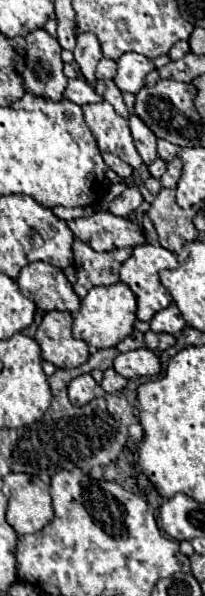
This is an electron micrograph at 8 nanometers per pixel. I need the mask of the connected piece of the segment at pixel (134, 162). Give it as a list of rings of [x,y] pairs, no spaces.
[[[108,102],[86,104],[82,110],[88,128],[98,140],[100,150],[116,154],[120,160],[124,160],[134,170],[138,170],[142,166],[142,158],[134,148],[128,120],[118,116]]]

